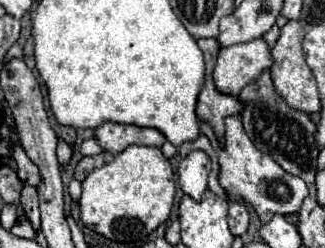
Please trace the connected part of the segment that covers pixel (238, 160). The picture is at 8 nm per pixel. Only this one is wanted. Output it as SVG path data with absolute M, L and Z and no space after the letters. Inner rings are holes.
M239 116L235 118L227 118L225 122L225 142L221 144L211 126L207 122L201 122L201 132L211 140L213 150L217 152L219 158L219 184L225 188L227 194L235 194L239 198L243 198L247 204L251 204L255 208L255 212L259 214L261 222L269 222L275 214L297 214L303 200L309 194L307 184L301 178L295 178L293 174L287 174L271 156L259 152L255 148L255 144L249 140L249 136L243 130L243 124L239 120Z

